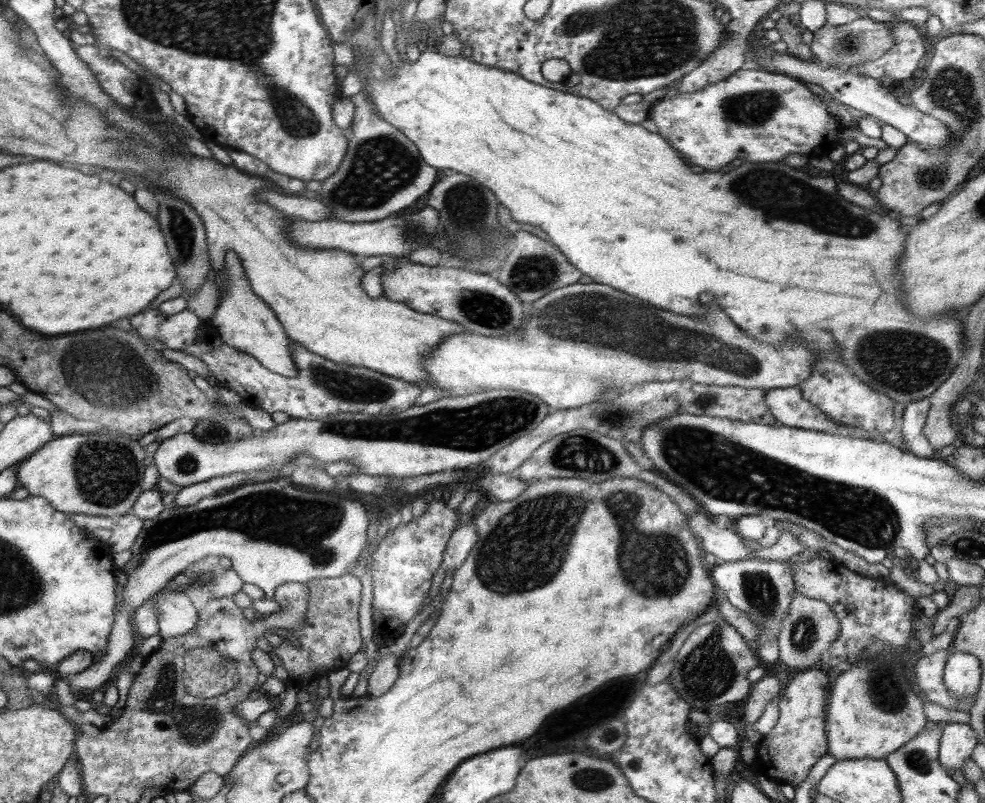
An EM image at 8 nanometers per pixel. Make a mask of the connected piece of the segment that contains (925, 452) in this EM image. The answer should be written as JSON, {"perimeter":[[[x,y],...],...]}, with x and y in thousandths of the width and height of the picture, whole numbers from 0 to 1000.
{"perimeter":[[[942,496],[920,503],[917,519],[914,522],[913,533],[917,545],[917,558],[936,570],[946,570],[949,560],[944,555],[937,533],[944,511]]]}

